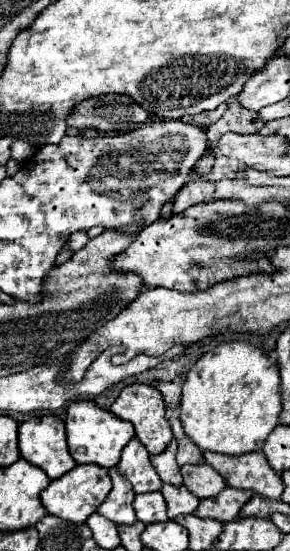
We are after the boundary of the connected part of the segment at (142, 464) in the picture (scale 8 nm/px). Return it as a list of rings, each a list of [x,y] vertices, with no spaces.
[[[133,437],[121,455],[121,461],[115,467],[133,487],[135,493],[147,493],[147,491],[157,491],[163,487],[163,481],[159,479],[159,475],[155,473],[151,461],[149,461],[149,453],[143,447],[143,443]]]

